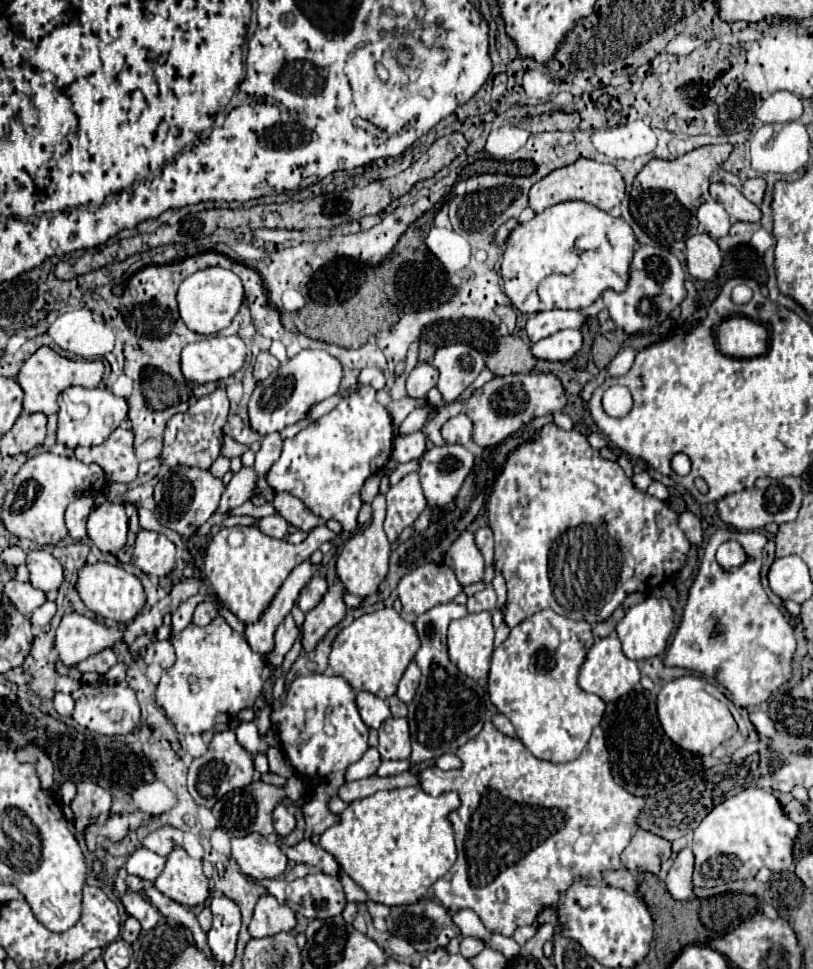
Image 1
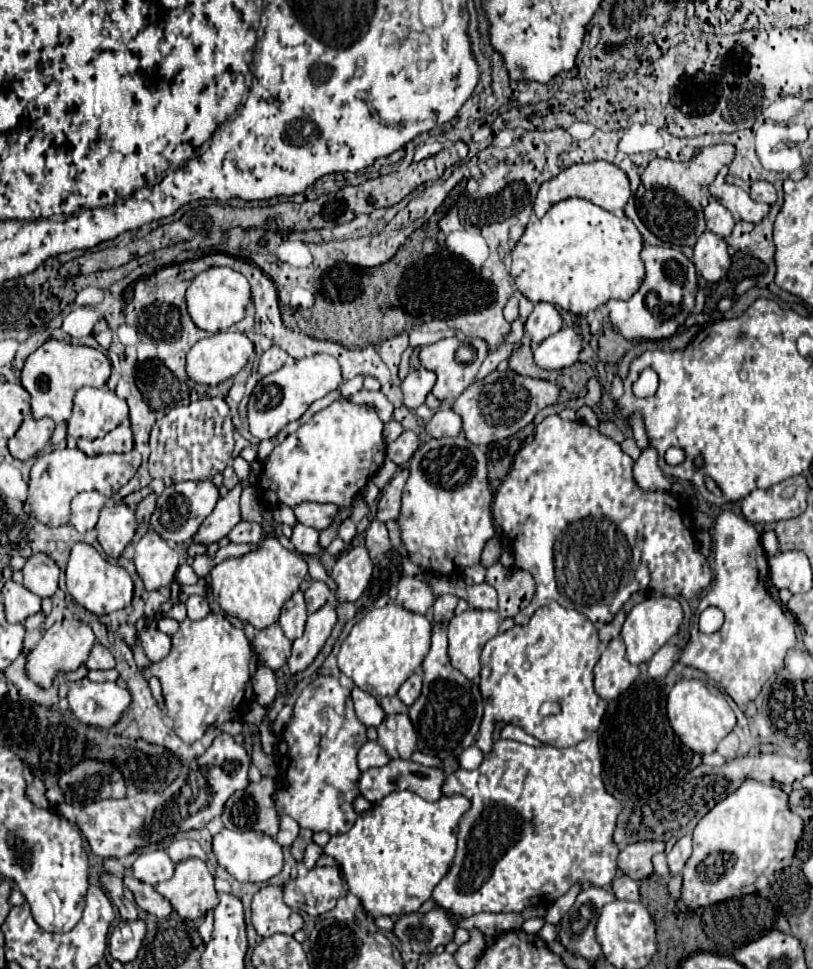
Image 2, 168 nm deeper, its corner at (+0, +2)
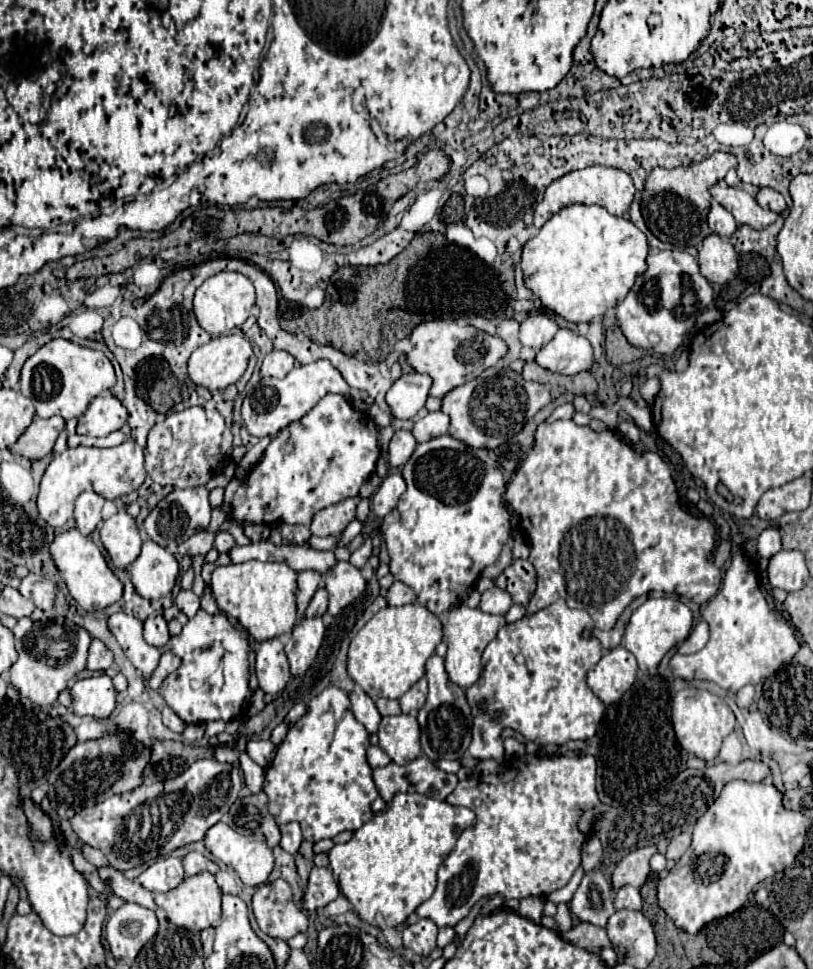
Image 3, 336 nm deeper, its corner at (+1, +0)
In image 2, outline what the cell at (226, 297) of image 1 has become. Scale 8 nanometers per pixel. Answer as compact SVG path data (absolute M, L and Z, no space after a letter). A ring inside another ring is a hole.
M209 268L197 274L187 290L187 308L189 308L193 322L201 330L207 330L211 334L227 330L239 320L243 320L249 300L251 300L249 282L241 272L233 268Z

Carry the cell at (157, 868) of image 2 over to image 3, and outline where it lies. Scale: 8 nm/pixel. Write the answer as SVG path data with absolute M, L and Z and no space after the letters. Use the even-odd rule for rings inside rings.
M160 856L152 866L148 866L140 876L138 882L152 890L152 892L166 892L178 886L184 878L184 868L182 860L174 856Z

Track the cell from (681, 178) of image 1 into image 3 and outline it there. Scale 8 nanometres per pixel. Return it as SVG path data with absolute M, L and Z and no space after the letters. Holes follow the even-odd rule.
M714 152L700 164L680 166L680 168L654 168L644 184L642 202L646 202L646 226L662 238L662 242L674 242L676 246L700 246L710 234L706 214L710 210L710 186L726 176L730 168L736 168L736 158L726 152Z

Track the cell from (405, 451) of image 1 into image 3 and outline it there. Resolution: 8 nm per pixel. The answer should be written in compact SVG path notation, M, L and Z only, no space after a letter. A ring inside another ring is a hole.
M398 430L390 442L390 466L404 466L416 448L416 438L408 430Z

